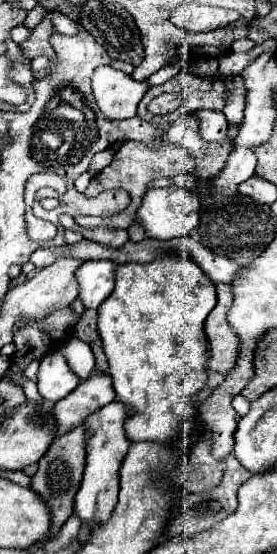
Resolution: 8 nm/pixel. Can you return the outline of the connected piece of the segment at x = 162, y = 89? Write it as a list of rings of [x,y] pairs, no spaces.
[[[178,73],[164,85],[152,87],[138,105],[138,117],[144,121],[152,121],[154,117],[148,113],[146,105],[160,93],[182,93],[186,97],[182,111],[196,111],[196,109],[224,109],[224,85],[216,83],[210,77],[196,77],[190,73]]]

